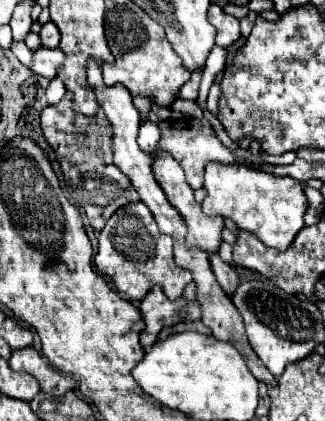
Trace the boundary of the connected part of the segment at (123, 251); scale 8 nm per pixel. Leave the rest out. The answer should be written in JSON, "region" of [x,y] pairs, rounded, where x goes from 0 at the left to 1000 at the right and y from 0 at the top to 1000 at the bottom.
{"region":[[[428,477],[360,496],[360,501],[348,506],[348,515],[329,525],[329,534],[317,539],[317,549],[305,553],[305,596],[298,596],[298,606],[292,606],[292,634],[298,634],[298,644],[329,648],[329,653],[354,667],[360,691],[385,696],[397,710],[415,710],[415,715],[440,710],[446,696],[452,696],[471,677],[495,677],[495,682],[502,682],[502,696],[508,696],[520,710],[545,710],[545,705],[563,696],[563,682],[594,663],[594,648],[588,648],[588,644],[569,644],[569,639],[557,639],[557,634],[538,629],[538,620],[532,620],[532,572],[526,572],[526,563],[489,553],[471,511],[465,511],[458,496],[446,492],[446,482],[428,482]]]}

